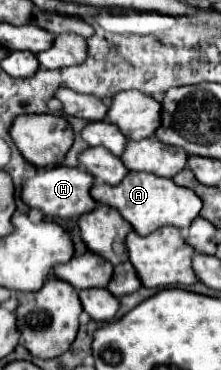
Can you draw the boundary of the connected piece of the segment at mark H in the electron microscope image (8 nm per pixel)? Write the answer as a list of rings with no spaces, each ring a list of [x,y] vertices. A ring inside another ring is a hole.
[[[54,166],[44,172],[38,172],[36,176],[28,178],[20,190],[20,198],[26,206],[38,208],[44,212],[44,216],[52,218],[72,218],[80,216],[84,212],[90,212],[94,208],[94,200],[90,196],[90,188],[94,184],[92,174],[80,170],[80,168],[68,168],[68,166]]]

